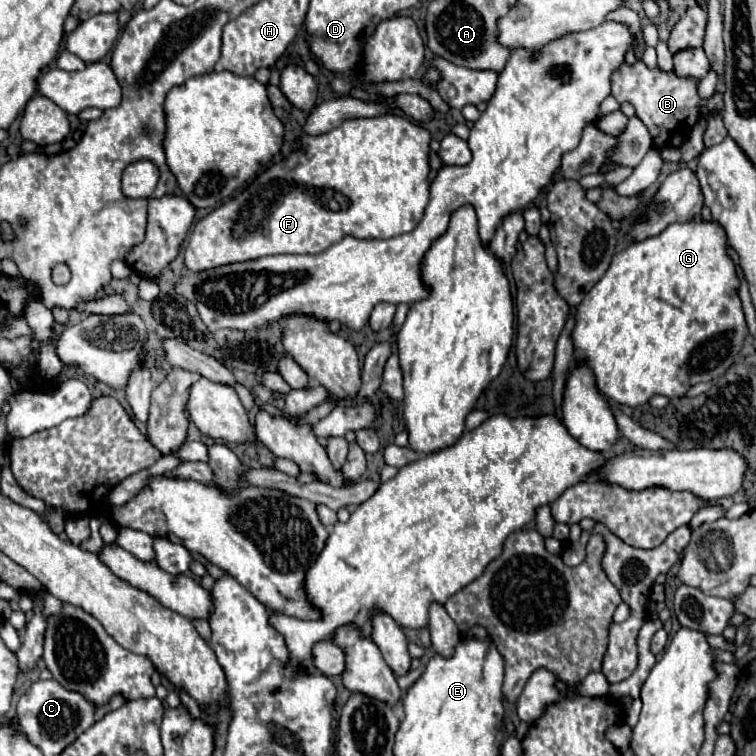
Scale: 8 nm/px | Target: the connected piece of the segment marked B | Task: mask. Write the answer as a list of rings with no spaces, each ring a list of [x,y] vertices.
[[[635,61],[635,65],[623,63],[623,67],[619,67],[619,71],[615,71],[615,75],[611,77],[611,95],[619,103],[627,101],[635,107],[637,117],[645,123],[653,137],[655,149],[681,147],[699,123],[703,109],[709,111],[707,127],[703,133],[705,147],[713,147],[727,137],[727,129],[723,125],[723,93],[715,91],[709,99],[703,99],[699,95],[699,83],[695,83],[695,79],[679,77],[675,75],[675,71],[663,71],[659,67],[649,69],[643,61]]]

